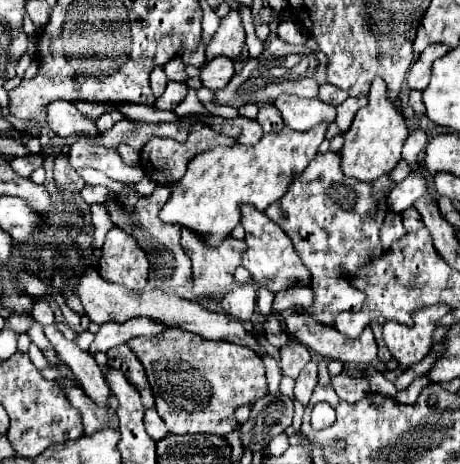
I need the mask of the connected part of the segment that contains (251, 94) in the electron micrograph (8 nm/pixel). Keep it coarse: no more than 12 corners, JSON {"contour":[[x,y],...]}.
{"contour":[[285,46],[249,60],[219,92],[239,108],[279,94],[315,98],[327,82],[321,50]]}

